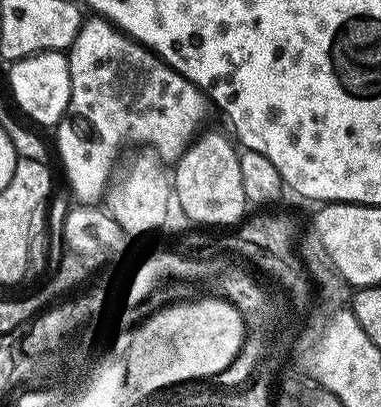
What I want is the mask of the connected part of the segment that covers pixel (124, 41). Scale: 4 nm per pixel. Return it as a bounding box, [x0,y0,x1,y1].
[55,17,211,204]

